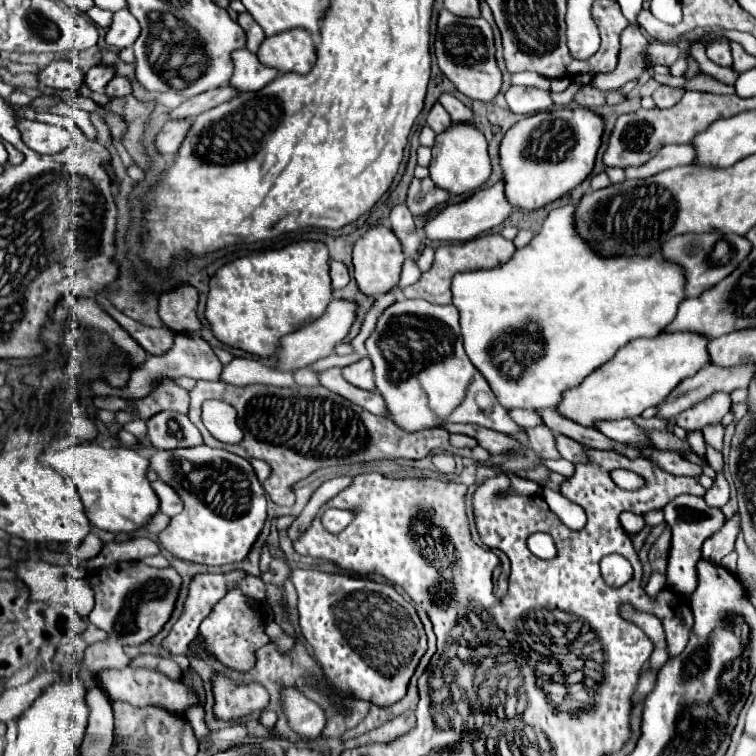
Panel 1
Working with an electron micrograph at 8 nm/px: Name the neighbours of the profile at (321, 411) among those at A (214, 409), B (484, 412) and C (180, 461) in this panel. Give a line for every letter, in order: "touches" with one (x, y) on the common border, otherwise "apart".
A: touches (236, 416)
B: touches (410, 432)
C: touches (236, 453)

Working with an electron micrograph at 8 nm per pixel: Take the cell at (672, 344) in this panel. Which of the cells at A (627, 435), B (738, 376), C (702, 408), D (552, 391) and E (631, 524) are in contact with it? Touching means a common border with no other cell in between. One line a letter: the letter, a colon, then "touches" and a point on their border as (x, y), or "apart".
A: touches (616, 420)
B: touches (679, 384)
C: apart
D: touches (603, 364)
E: apart

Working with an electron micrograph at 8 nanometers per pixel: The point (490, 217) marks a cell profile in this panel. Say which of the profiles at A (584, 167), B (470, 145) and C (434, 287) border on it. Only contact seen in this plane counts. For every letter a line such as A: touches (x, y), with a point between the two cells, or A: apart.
A: touches (505, 196)
B: touches (472, 191)
C: touches (464, 241)

